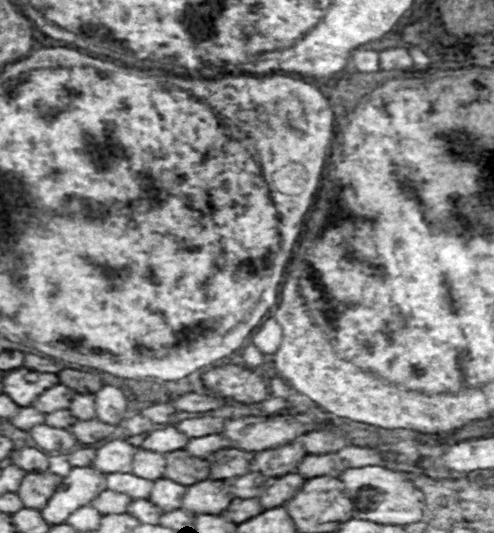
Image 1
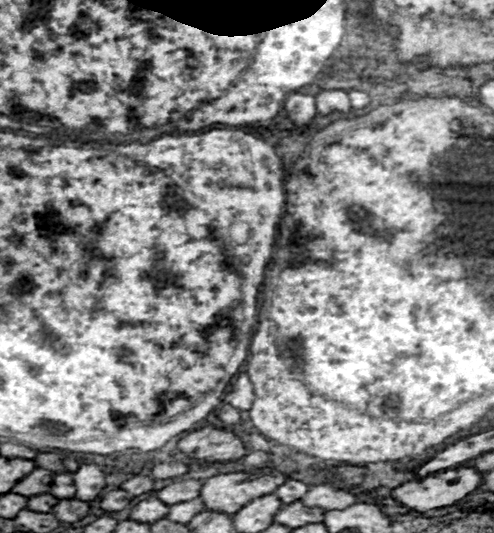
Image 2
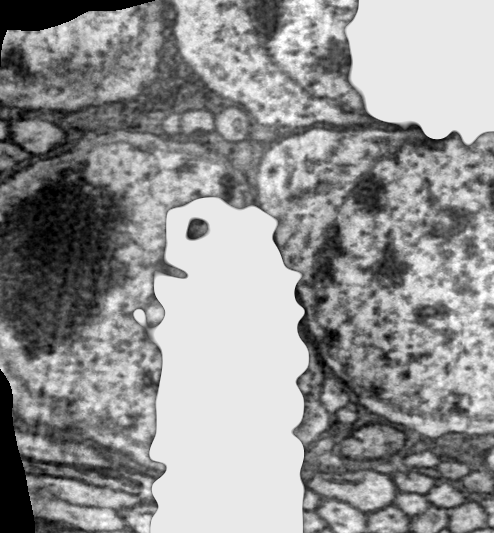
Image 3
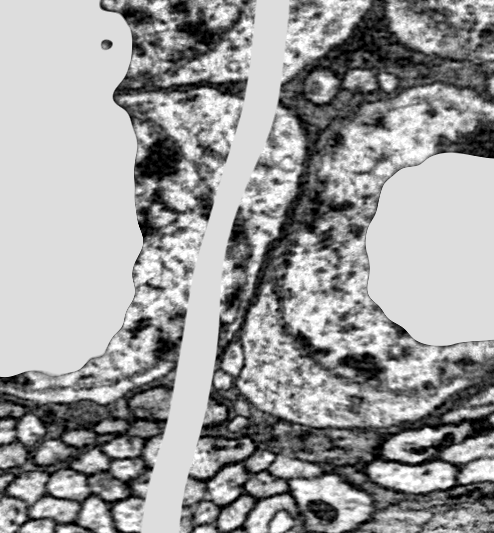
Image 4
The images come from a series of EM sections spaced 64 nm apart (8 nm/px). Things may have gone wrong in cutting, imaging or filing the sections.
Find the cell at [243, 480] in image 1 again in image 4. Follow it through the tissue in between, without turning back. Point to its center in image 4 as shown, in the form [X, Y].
[204, 512]

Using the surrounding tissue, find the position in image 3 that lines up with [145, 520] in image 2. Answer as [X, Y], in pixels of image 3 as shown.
[445, 505]

